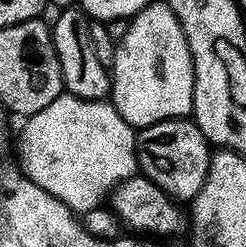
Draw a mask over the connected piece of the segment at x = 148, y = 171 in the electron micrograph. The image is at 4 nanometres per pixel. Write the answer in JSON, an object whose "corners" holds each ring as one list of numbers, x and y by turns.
{"corners":[[175,117,139,130,136,133,136,155,138,169,143,176,162,187,162,191,169,193,177,202,188,203,198,195,198,191,202,191,202,183,206,183,213,150,195,121]]}

